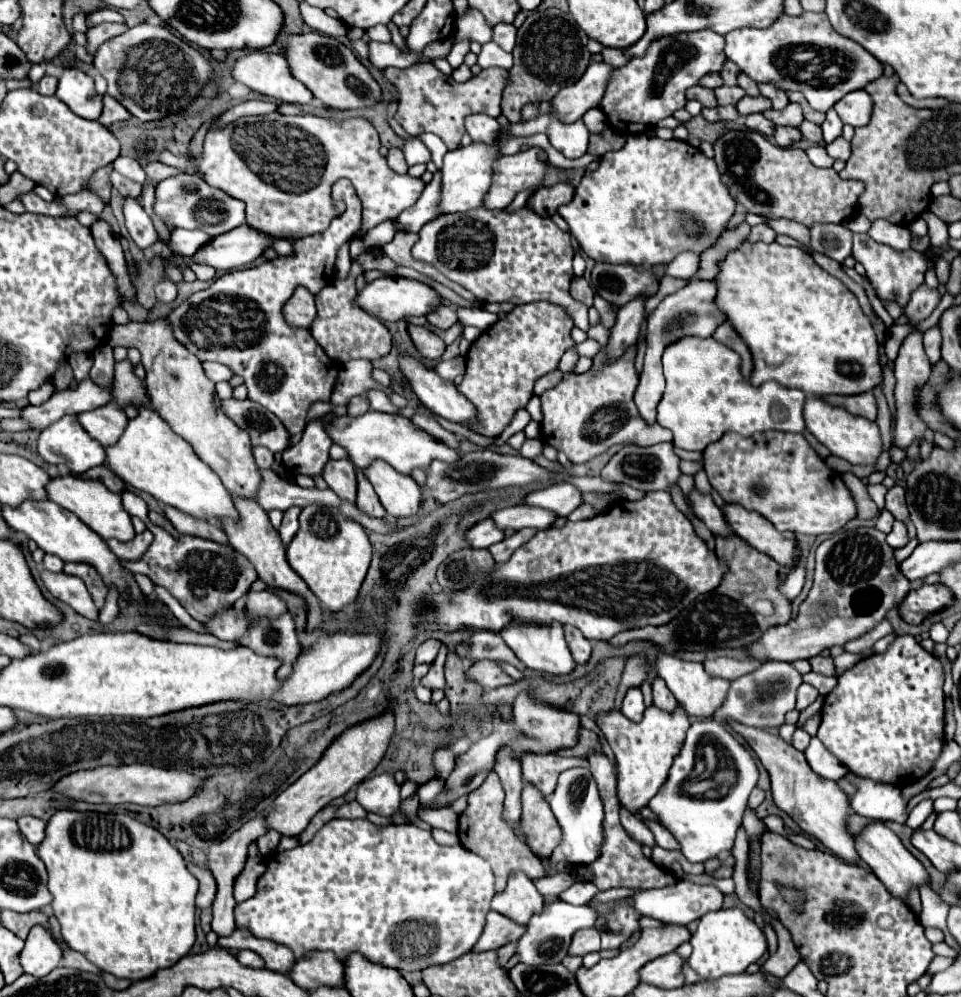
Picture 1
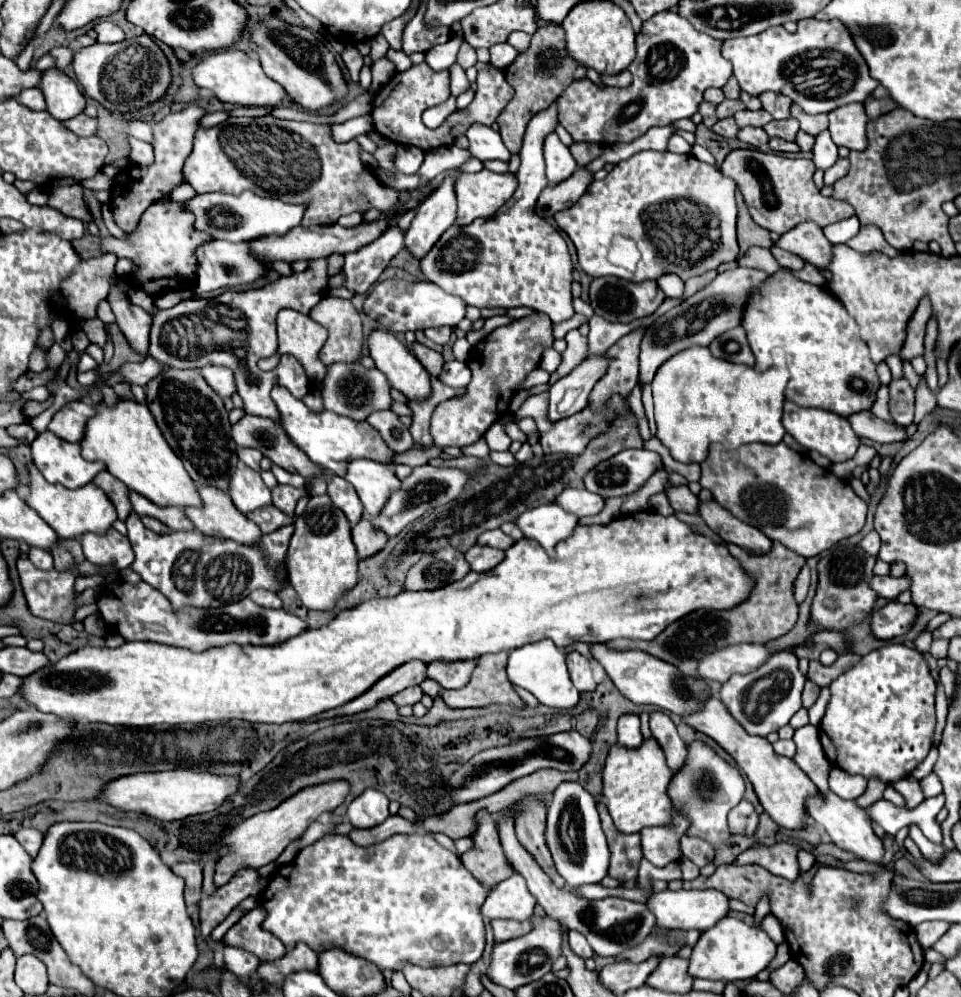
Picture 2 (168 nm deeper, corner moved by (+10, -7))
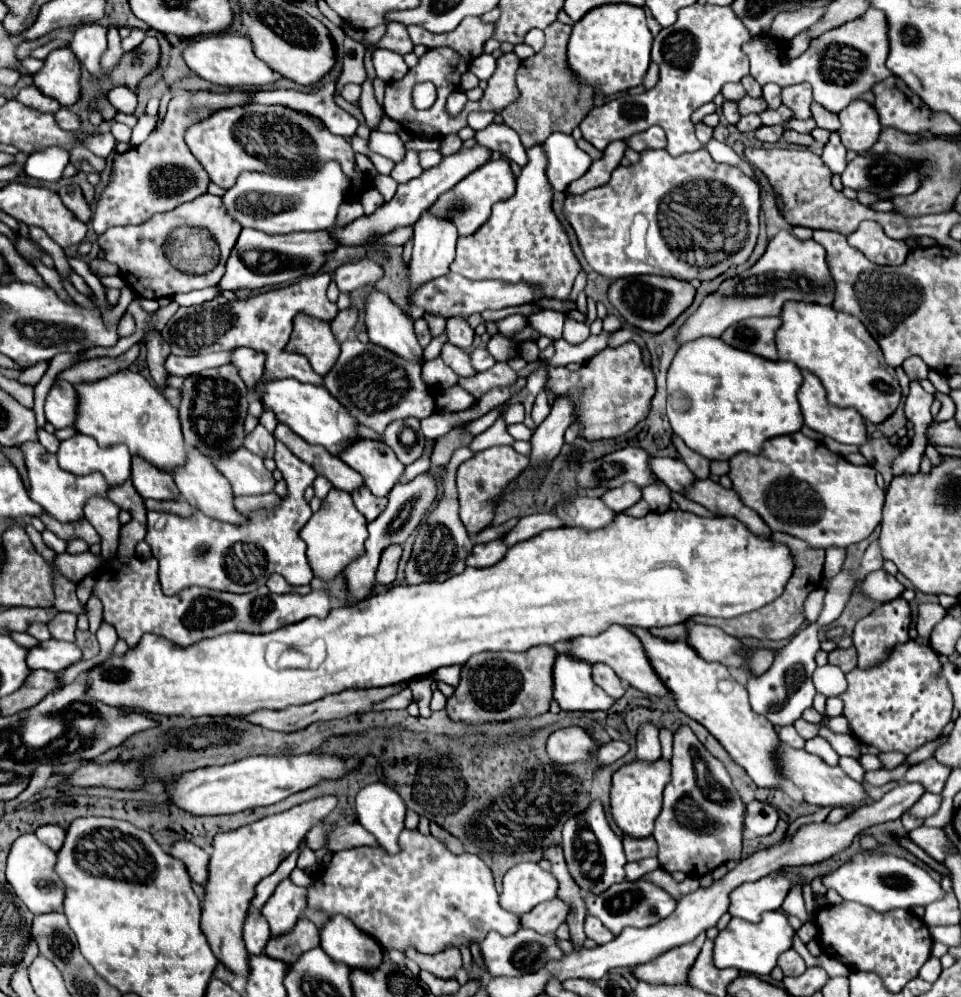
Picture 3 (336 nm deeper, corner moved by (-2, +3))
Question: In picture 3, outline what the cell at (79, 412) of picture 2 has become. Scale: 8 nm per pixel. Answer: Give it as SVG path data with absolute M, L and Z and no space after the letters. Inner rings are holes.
M56 380L46 396L46 420L54 424L54 428L74 426L76 420L76 390L72 384Z

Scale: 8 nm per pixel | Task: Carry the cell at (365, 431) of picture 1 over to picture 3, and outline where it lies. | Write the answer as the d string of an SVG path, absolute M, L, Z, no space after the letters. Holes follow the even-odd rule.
M286 378L286 380L268 380L268 382L260 380L256 382L254 390L260 392L262 406L266 410L272 410L282 424L286 424L308 444L320 444L330 454L338 456L338 452L344 448L346 442L356 440L356 426L358 426L356 420L348 412L344 412L342 404L324 386L304 384L304 382Z

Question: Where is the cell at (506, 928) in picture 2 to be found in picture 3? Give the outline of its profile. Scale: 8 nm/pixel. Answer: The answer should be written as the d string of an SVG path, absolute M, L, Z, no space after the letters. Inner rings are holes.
M554 898L552 902L538 904L532 912L522 916L522 928L532 928L540 934L554 934L562 922L566 922L568 916L568 904L564 904L560 898Z

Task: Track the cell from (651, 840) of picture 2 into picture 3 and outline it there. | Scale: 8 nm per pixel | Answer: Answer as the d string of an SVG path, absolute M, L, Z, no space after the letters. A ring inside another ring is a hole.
M682 726L674 734L672 780L664 788L662 812L652 834L658 842L660 866L670 874L684 872L690 878L700 878L730 860L740 860L744 812L746 806L724 764L700 744L688 726Z

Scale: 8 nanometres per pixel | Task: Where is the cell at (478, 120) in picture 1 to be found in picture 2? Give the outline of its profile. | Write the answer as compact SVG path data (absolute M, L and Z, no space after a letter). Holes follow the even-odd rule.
M470 126L466 132L466 138L470 140L470 154L478 160L510 160L508 148L502 144L502 138L496 130L488 126Z

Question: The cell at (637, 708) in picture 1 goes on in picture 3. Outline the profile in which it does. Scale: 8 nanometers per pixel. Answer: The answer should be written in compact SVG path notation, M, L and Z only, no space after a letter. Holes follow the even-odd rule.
M644 724L638 732L636 740L636 756L644 762L656 762L660 760L660 740L658 730L652 724Z

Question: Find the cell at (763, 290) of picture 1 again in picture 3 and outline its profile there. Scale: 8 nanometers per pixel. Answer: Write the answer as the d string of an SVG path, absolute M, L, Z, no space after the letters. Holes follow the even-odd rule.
M786 302L780 318L782 326L776 332L780 360L790 360L798 368L814 372L822 380L832 404L854 408L872 424L882 424L896 412L902 400L898 376L884 364L880 346L856 316L830 306Z

